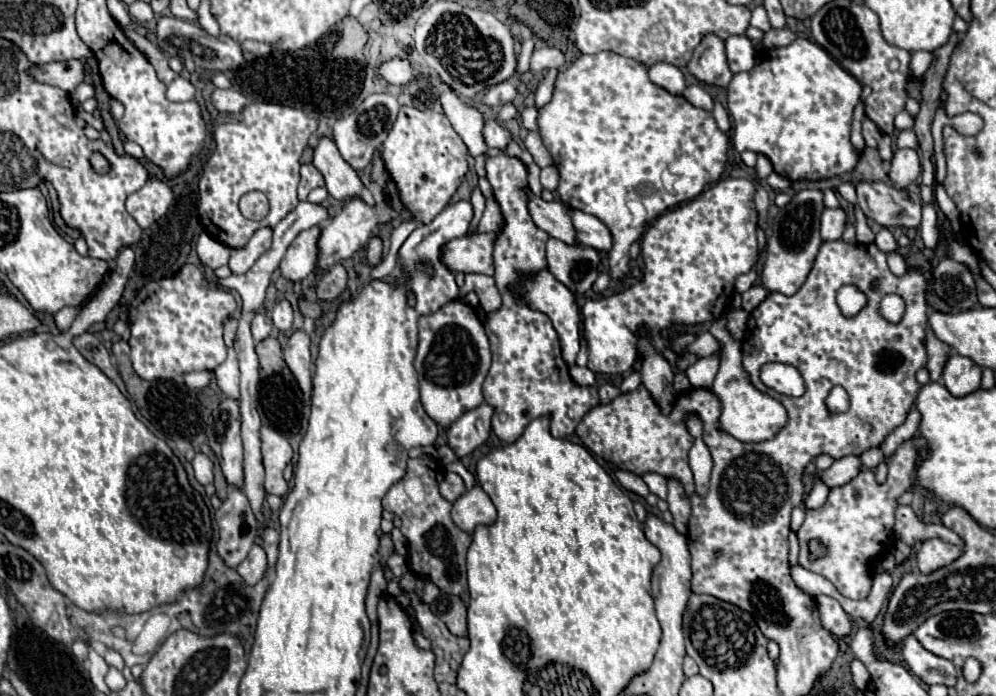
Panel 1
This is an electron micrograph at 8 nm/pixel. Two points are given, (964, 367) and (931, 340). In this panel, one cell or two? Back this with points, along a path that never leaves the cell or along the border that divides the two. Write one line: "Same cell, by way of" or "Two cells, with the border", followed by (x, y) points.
Two cells, with the border (941, 382), (942, 372), (945, 368), (945, 363), (947, 363), (950, 354), (952, 354), (953, 351)

